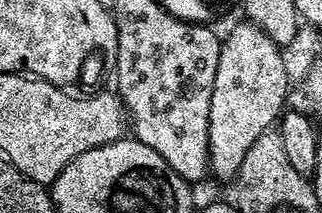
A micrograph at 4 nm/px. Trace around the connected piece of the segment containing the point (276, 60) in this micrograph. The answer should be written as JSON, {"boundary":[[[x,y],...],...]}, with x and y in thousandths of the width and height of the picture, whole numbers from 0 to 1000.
{"boundary":[[[752,94],[742,122],[717,131],[714,164],[689,178],[646,620],[661,831],[736,840],[745,770],[758,770],[758,732],[770,732],[770,695],[873,559],[891,493],[888,291],[876,254],[879,221],[860,216],[773,94]]]}

